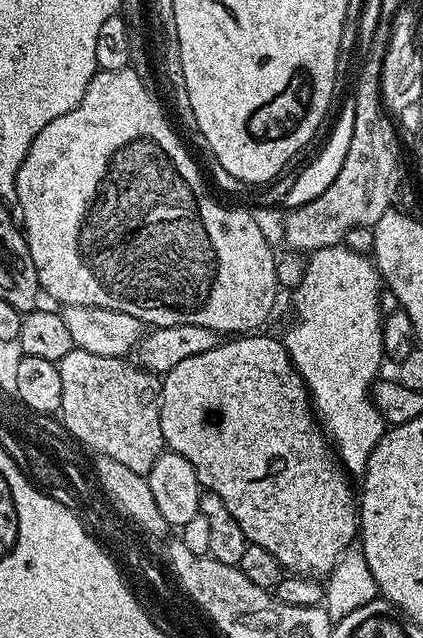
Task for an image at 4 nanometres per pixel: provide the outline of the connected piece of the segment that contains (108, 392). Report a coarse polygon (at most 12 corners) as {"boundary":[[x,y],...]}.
{"boundary":[[72,347],[66,435],[147,473],[165,451],[160,377]]}

